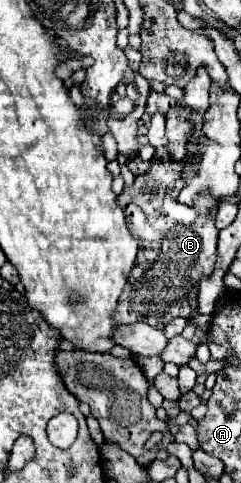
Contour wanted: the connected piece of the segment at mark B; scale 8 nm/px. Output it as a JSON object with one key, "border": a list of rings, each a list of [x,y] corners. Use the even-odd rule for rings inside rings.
{"border":[[[158,147],[152,165],[148,173],[138,175],[134,185],[126,185],[122,195],[118,195],[118,205],[126,215],[128,229],[130,233],[138,239],[138,257],[136,263],[128,275],[128,283],[124,285],[124,291],[118,299],[118,307],[114,311],[114,321],[128,325],[136,321],[144,321],[156,329],[162,329],[166,323],[170,323],[174,317],[190,317],[190,305],[188,305],[188,291],[192,289],[194,281],[200,281],[204,275],[210,275],[214,271],[214,261],[216,261],[216,241],[218,241],[218,229],[214,227],[214,211],[208,211],[210,203],[216,207],[216,199],[208,197],[196,197],[194,205],[180,205],[176,201],[176,195],[182,191],[184,181],[182,181],[182,171],[184,171],[184,161],[174,161],[168,155],[168,147]],[[150,189],[156,189],[154,195],[150,195]]]}

